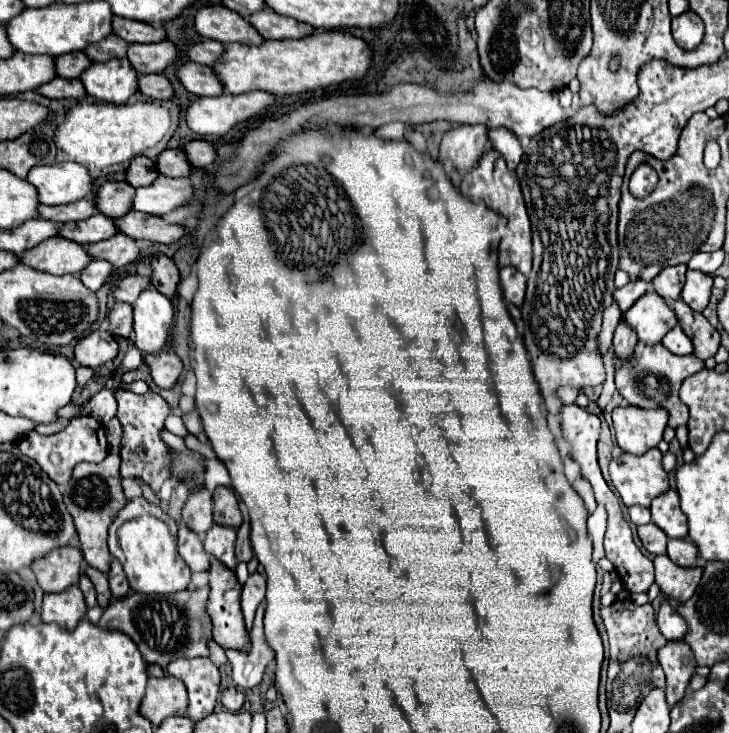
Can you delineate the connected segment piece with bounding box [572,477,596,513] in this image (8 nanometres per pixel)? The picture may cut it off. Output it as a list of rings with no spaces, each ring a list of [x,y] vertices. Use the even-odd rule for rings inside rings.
[[[578,477],[578,479],[572,483],[572,487],[574,487],[576,493],[584,499],[586,509],[592,513],[592,511],[596,509],[596,501],[594,501],[594,495],[592,495],[592,487],[590,487],[590,483],[588,483],[584,477]]]

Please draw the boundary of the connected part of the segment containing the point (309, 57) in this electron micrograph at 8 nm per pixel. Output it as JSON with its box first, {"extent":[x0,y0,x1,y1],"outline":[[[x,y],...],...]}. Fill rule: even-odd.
{"extent":[214,31,372,95],"outline":[[[320,31],[298,41],[264,41],[262,47],[228,43],[226,53],[214,71],[232,95],[248,91],[268,91],[274,95],[298,95],[326,89],[344,81],[360,81],[372,63],[372,49],[350,31]]]}

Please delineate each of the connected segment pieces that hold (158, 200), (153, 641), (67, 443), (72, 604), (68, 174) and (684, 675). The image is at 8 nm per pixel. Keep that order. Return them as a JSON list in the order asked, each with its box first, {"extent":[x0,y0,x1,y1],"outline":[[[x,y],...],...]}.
[{"extent":[134,175,194,215],"outline":[[[160,175],[150,187],[136,189],[134,209],[150,215],[164,215],[186,205],[194,197],[190,179],[170,179]]]},{"extent":[100,587,210,669],"outline":[[[202,587],[194,593],[174,593],[174,595],[144,595],[130,593],[122,599],[110,603],[110,607],[100,617],[100,629],[116,629],[126,633],[138,647],[146,663],[156,663],[162,669],[172,661],[172,657],[208,657],[206,633],[210,617],[206,613],[208,587]]]},{"extent":[16,417,108,485],"outline":[[[74,417],[70,419],[68,427],[56,435],[38,435],[36,431],[30,431],[26,435],[22,435],[16,441],[18,449],[26,455],[26,457],[34,457],[40,467],[58,483],[58,485],[66,485],[72,479],[72,469],[82,463],[100,463],[106,455],[108,455],[108,443],[106,443],[106,431],[104,425],[100,421],[96,421],[94,417]]]},{"extent":[42,585,88,629],"outline":[[[78,585],[68,587],[62,593],[48,593],[44,595],[42,605],[42,621],[56,623],[62,629],[76,629],[76,625],[84,619],[88,607],[84,601],[84,593]]]},{"extent":[28,163,92,205],"outline":[[[80,163],[38,165],[28,173],[28,181],[36,185],[40,203],[68,205],[92,195],[92,175]]]},{"extent":[658,641,696,707],"outline":[[[668,641],[658,649],[658,661],[666,673],[666,701],[672,707],[684,697],[696,659],[686,641]]]}]

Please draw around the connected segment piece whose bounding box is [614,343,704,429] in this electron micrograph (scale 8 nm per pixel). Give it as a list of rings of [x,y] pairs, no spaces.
[[[636,345],[636,353],[632,355],[632,361],[620,363],[614,359],[616,367],[616,389],[622,393],[622,397],[636,407],[652,409],[652,407],[664,407],[670,413],[670,427],[680,427],[688,423],[688,407],[680,401],[678,391],[686,377],[698,373],[704,369],[704,361],[700,361],[696,355],[674,355],[664,345]]]

